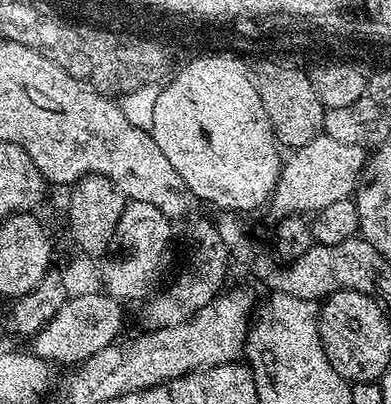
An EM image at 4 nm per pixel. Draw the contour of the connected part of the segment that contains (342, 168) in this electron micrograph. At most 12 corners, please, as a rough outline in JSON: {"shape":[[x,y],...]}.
{"shape":[[319,135],[282,161],[269,208],[316,214],[354,193],[364,145]]}

